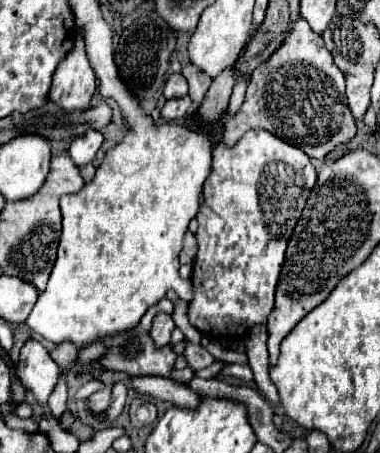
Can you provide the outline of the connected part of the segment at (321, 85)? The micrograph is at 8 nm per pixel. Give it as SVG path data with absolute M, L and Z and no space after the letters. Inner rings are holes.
M302 17L296 19L278 51L252 71L244 103L224 125L226 145L234 145L250 129L266 129L316 159L356 135L356 121L344 95L344 75L334 65L322 37Z

